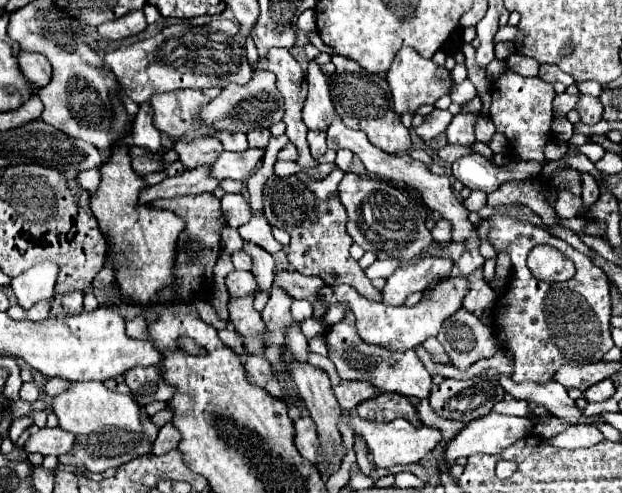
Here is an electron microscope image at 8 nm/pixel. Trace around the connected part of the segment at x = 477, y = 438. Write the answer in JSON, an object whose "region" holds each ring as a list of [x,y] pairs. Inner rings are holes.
{"region":[[[491,411],[483,419],[469,421],[467,427],[447,445],[445,459],[449,465],[461,455],[473,453],[501,453],[507,445],[533,434],[530,420],[515,415],[503,415]]]}

